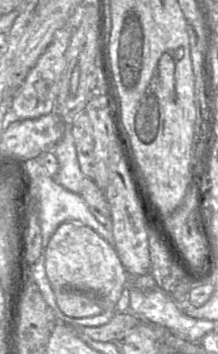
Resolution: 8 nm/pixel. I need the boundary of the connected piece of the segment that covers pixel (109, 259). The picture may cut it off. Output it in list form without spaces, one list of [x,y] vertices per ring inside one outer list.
[[[73,222],[61,223],[53,233],[45,250],[45,270],[54,292],[86,293],[106,307],[115,307],[128,284],[115,248],[90,227]]]

